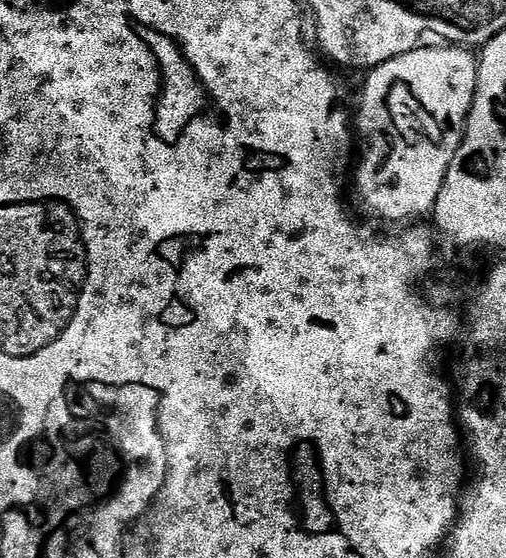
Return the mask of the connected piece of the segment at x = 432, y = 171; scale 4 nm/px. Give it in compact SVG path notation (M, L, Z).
M464 46L428 47L416 48L372 69L366 75L369 77L361 92L361 105L355 108L355 132L360 143L361 140L365 143L365 157L357 173L356 168L352 173L353 188L357 191L357 204L362 214L373 220L405 226L428 217L437 205L451 158L455 158L461 139L465 137L465 123L475 98L478 57Z

